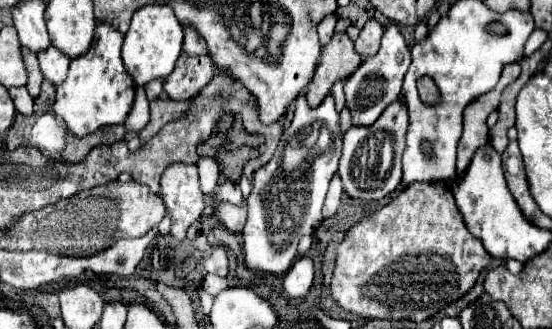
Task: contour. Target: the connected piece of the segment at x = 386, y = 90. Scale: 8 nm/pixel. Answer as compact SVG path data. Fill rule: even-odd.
M387 28L381 40L381 48L375 56L363 60L363 64L345 80L345 100L351 112L353 126L371 126L381 116L381 112L401 96L401 86L405 72L411 64L411 52L399 32L399 28Z

